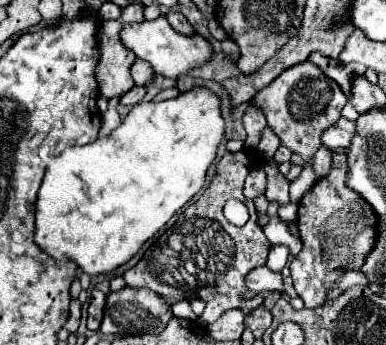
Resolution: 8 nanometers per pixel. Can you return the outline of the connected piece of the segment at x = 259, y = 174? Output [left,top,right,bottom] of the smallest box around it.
[243,167,267,201]

